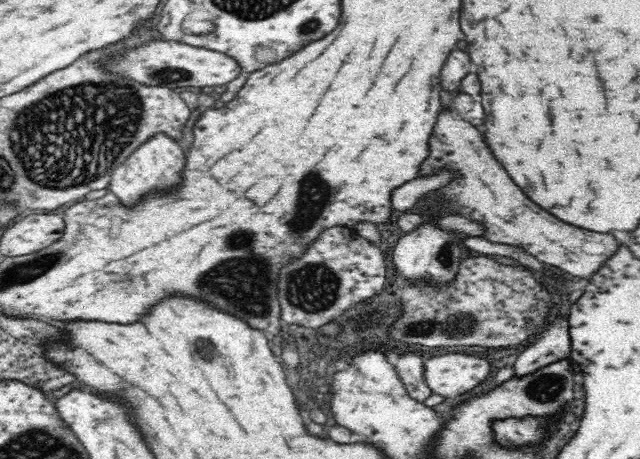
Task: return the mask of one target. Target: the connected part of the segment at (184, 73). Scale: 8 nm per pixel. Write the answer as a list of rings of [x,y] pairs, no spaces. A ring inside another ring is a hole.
[[[164,40],[144,42],[140,46],[128,48],[118,58],[108,60],[104,68],[112,74],[120,74],[124,78],[136,80],[146,86],[168,87],[176,91],[183,89],[199,91],[204,86],[222,86],[242,74],[236,60],[232,60],[231,56],[223,52],[192,47],[190,44],[179,42],[164,42]]]

